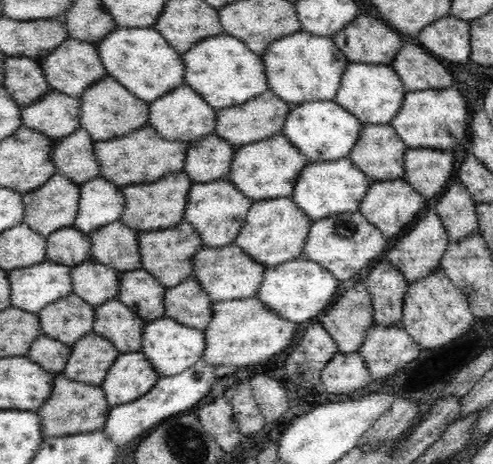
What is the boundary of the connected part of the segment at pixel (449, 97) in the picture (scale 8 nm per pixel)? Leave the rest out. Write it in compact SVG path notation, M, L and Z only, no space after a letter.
M458 88L407 91L403 103L398 116L389 124L406 146L452 151L462 140L466 140L466 136L469 137L470 116L473 112L468 110L468 101Z

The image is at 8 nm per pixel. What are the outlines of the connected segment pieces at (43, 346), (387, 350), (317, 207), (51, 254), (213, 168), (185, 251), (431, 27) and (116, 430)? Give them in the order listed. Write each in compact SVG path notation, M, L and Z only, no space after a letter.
M40 335L31 344L26 356L38 364L42 370L57 374L66 366L70 353L70 345L49 336Z
M399 325L390 326L390 328L370 326L370 331L366 333L362 346L359 348L359 353L363 356L369 373L374 379L386 379L396 371L402 371L419 357L420 351L419 344Z
M347 158L331 161L312 161L298 173L291 199L301 211L312 220L320 220L333 214L359 212L361 202L372 184Z
M62 227L51 232L46 241L45 260L76 266L86 259L94 260L91 256L91 242L86 232L80 232L77 228Z
M215 132L189 141L183 171L192 183L214 182L228 176L237 147Z
M185 220L162 230L138 230L138 250L141 256L141 268L149 272L156 280L166 287L180 284L185 278L191 276L193 271L193 256L196 251L204 247L201 236L194 225Z
M449 14L422 28L416 40L438 60L467 63L472 54L468 21Z
M201 360L187 368L184 372L174 376L161 376L157 383L144 396L126 404L111 405L109 415L101 430L117 446L126 446L148 434L162 420L180 415L200 404L204 396L217 380L215 370L218 364L204 364Z

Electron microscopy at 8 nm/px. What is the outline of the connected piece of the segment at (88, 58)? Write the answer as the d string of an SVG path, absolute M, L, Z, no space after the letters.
M73 38L65 40L54 52L50 52L50 56L46 56L46 60L40 61L40 67L50 85L50 90L64 93L70 97L82 95L82 92L86 92L86 88L90 88L92 84L96 84L108 76L95 44Z

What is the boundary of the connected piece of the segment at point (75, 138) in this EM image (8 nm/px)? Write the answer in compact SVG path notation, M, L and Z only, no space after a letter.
M78 128L72 134L55 140L51 158L55 172L81 185L100 177L99 162L94 156L95 141L88 131Z

